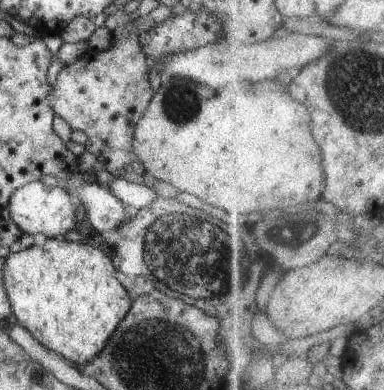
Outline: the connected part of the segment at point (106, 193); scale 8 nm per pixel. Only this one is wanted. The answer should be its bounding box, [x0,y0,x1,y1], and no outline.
[62,183,126,236]

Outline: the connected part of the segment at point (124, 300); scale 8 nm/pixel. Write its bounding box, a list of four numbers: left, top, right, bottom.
[2,238,133,367]

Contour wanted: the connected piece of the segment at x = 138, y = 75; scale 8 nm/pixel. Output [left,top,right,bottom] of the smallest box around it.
[48,21,159,187]

